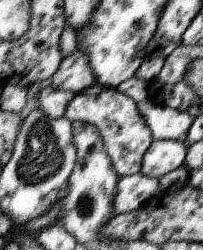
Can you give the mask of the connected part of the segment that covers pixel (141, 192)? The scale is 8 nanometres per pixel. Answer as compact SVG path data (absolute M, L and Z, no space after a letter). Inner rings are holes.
M141 173L122 176L118 180L117 194L113 201L116 214L140 209L140 206L150 202L156 193L160 193L159 181Z

